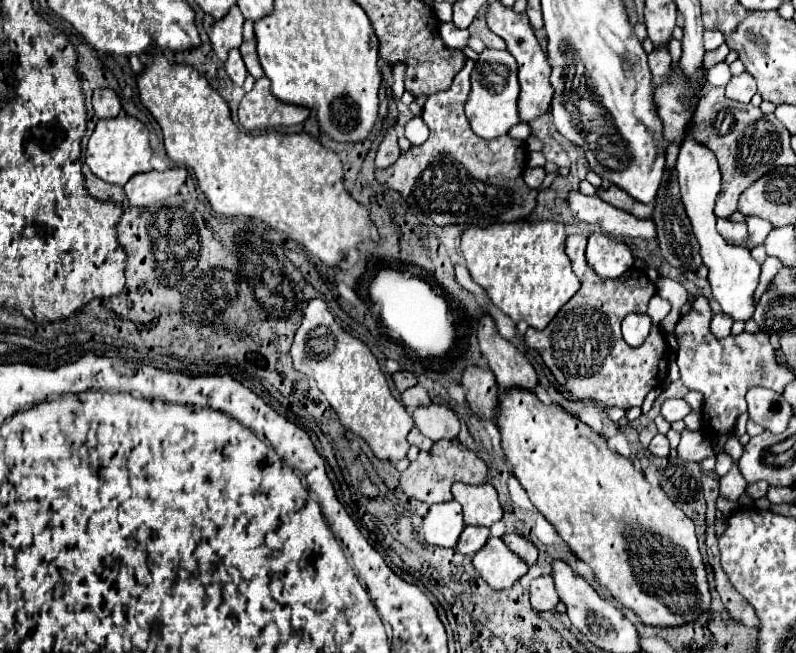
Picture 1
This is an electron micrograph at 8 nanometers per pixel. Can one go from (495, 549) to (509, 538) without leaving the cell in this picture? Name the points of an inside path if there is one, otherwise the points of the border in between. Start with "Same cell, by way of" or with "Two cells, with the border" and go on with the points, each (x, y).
Two cells, with the border (502, 538), (505, 545), (514, 554), (521, 557), (530, 567)

